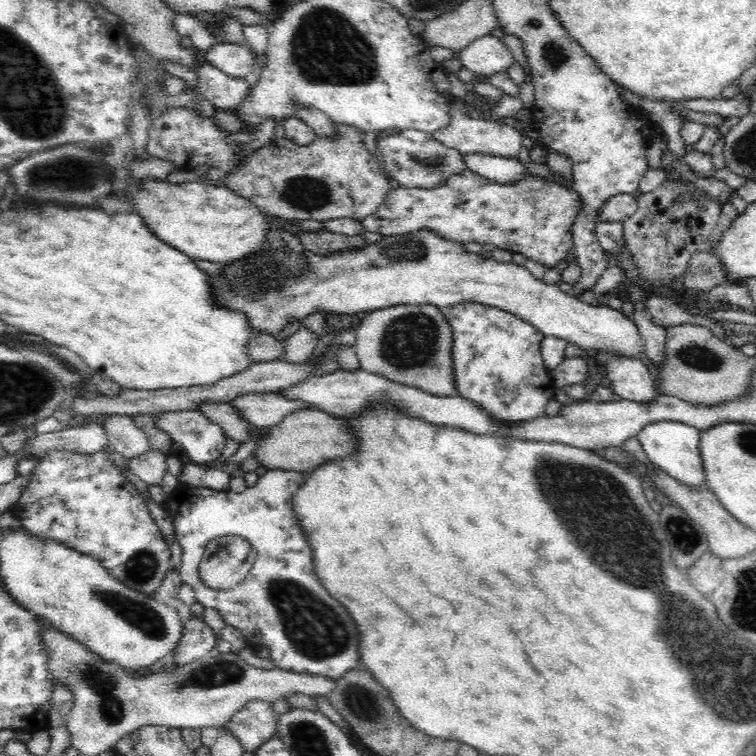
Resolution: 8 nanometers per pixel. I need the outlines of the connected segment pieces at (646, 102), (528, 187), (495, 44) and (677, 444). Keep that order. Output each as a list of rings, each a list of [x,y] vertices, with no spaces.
[[[641,97],[640,108],[646,110],[649,118],[660,126],[667,139],[667,148],[675,157],[684,158],[688,152],[681,138],[681,126],[689,120],[686,120],[680,113],[671,109],[672,104],[667,101]]]
[[[471,170],[460,171],[452,175],[442,186],[436,188],[394,189],[386,200],[370,216],[361,220],[363,228],[368,232],[377,232],[385,236],[407,235],[411,232],[428,229],[438,235],[452,239],[457,243],[494,244],[497,248],[519,252],[548,269],[554,268],[566,259],[573,249],[573,224],[580,212],[581,197],[572,187],[558,184],[553,179],[542,179],[526,175],[511,185],[490,181]]]
[[[486,35],[473,40],[457,57],[453,64],[456,67],[468,68],[476,75],[492,76],[505,71],[516,62],[502,39]]]
[[[662,420],[660,422],[648,424],[637,435],[648,459],[659,469],[668,475],[682,481],[691,487],[706,487],[706,475],[704,475],[704,465],[700,457],[699,444],[702,432],[698,429],[672,420]]]

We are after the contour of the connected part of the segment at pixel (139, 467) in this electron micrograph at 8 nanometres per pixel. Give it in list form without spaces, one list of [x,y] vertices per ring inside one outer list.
[[[150,449],[138,458],[128,460],[128,468],[142,482],[146,482],[148,485],[160,485],[168,468],[170,468],[168,462],[170,462],[171,455],[171,453],[165,454],[162,451]]]

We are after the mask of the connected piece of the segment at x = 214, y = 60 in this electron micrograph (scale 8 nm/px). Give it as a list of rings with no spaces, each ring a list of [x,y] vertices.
[[[218,42],[206,52],[205,62],[228,76],[244,78],[252,72],[259,57],[244,45],[232,42]]]

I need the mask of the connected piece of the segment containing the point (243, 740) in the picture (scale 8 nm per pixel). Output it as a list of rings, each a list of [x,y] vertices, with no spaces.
[[[251,700],[230,717],[224,728],[229,730],[245,750],[255,752],[270,737],[277,734],[278,715],[271,703]]]

